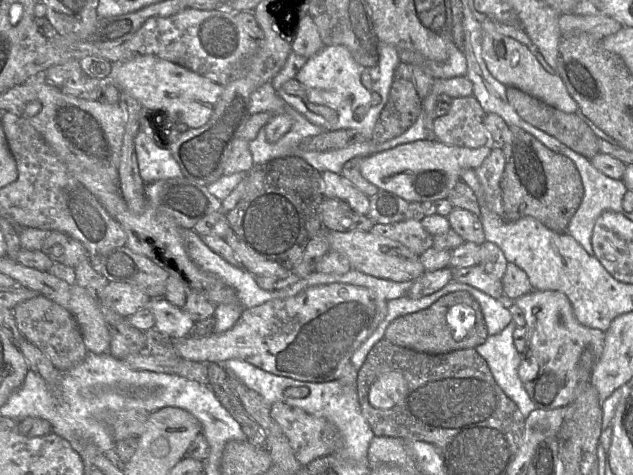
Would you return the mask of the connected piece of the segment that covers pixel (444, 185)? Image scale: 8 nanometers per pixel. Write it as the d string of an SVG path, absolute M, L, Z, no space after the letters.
M435 138L417 140L364 157L360 164L360 172L380 190L394 193L405 200L436 202L447 198L461 180L460 173L463 169L478 168L491 150L491 145L466 148L444 144Z

